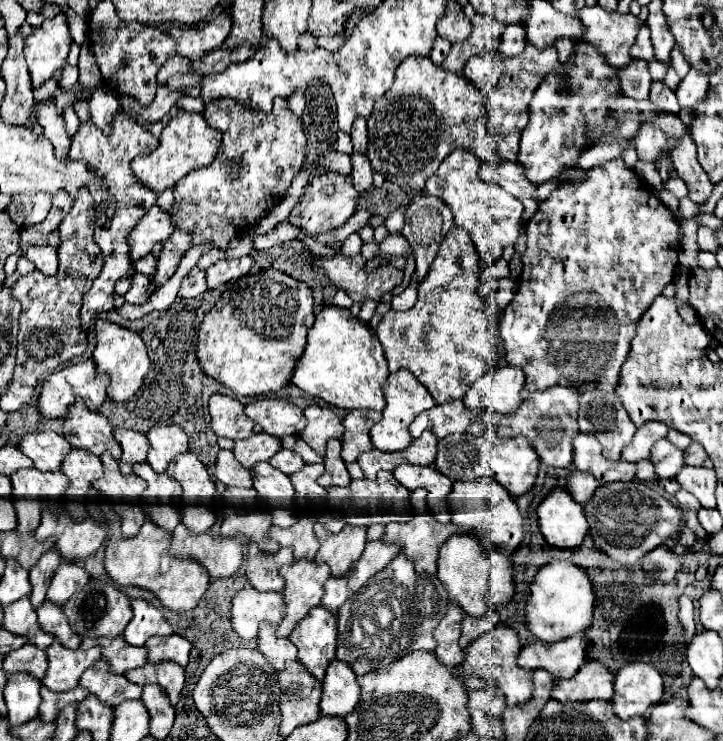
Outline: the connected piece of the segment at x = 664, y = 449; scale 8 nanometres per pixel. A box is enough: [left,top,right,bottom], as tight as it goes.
[651,438,685,478]

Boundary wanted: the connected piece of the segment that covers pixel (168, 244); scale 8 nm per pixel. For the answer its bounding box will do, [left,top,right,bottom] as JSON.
[155,230,191,284]

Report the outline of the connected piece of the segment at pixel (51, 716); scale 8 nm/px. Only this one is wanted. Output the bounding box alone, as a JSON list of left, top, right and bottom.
[39,686,87,722]

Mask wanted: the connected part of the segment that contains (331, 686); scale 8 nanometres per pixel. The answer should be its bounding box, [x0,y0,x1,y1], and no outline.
[321,660,359,716]

